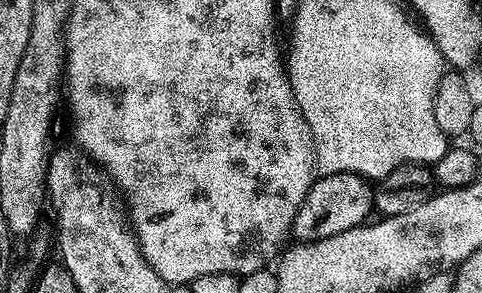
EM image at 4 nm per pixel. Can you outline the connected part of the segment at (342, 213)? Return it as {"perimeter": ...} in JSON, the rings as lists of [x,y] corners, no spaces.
{"perimeter":[[[352,172],[324,174],[315,177],[308,188],[308,196],[304,196],[300,212],[296,212],[292,234],[298,242],[315,242],[328,236],[340,236],[340,232],[348,232],[348,228],[363,225],[374,209],[374,191],[367,179]]]}

